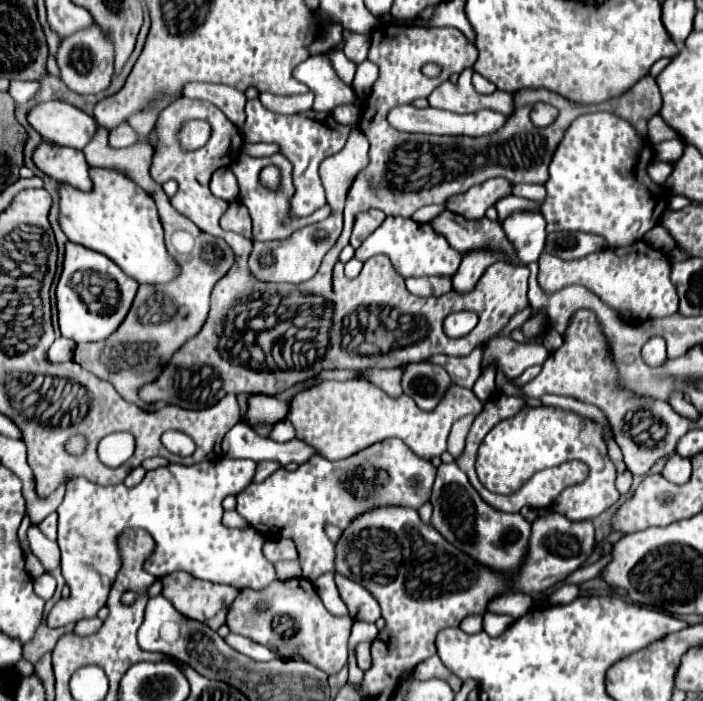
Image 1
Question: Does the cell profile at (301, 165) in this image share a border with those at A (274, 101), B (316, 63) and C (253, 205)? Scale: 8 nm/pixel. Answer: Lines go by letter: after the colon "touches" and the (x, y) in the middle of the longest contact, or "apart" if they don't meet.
A: touches (280, 113)
B: touches (320, 112)
C: touches (294, 190)

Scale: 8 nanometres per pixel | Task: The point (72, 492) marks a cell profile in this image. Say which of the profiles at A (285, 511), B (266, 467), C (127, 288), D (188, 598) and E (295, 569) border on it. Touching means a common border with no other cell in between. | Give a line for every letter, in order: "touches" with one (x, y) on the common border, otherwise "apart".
A: touches (258, 530)
B: touches (255, 472)
C: apart
D: touches (200, 578)
E: touches (275, 571)

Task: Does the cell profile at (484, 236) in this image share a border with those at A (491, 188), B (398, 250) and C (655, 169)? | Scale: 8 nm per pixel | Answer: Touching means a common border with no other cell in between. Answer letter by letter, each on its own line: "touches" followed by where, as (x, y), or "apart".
A: touches (463, 216)
B: touches (445, 238)
C: apart

